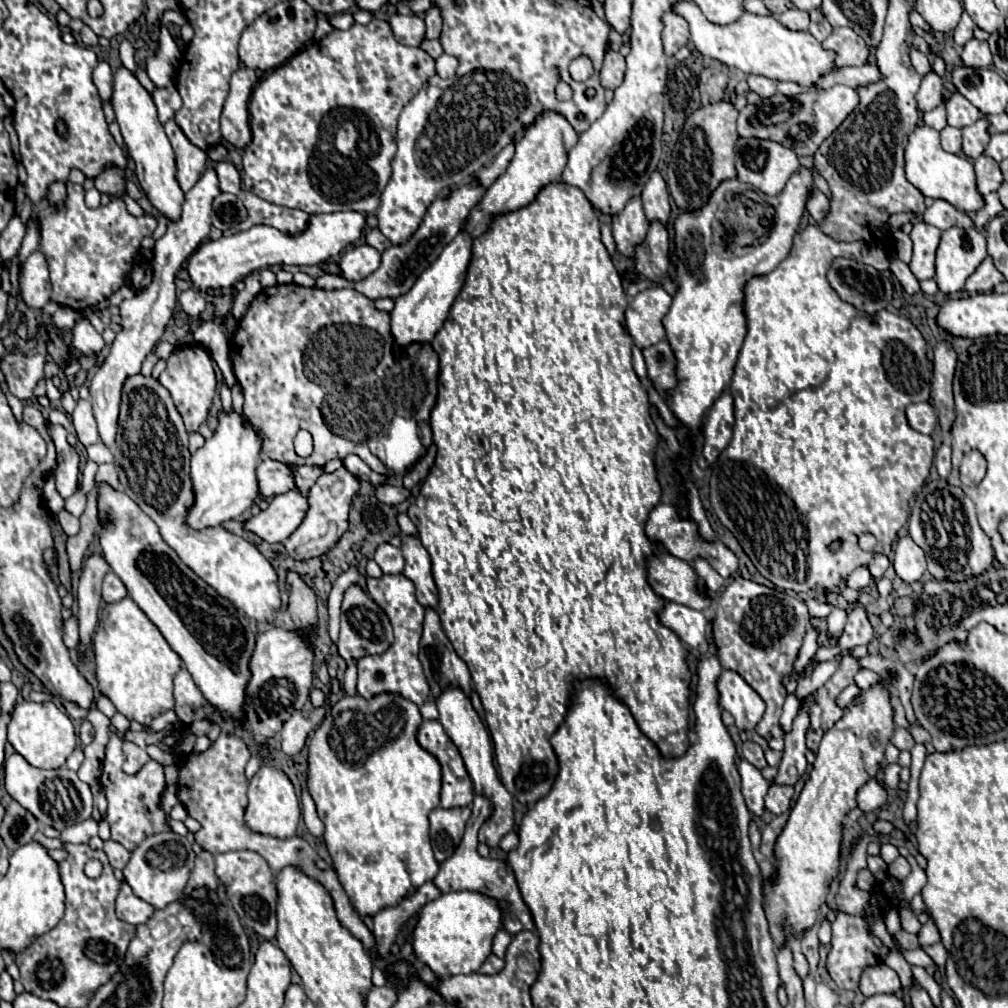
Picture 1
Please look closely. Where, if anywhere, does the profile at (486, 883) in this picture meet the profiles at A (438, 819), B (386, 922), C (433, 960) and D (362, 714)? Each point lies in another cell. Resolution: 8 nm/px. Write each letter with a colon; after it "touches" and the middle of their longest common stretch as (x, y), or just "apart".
A: touches (461, 838)
B: touches (437, 886)
C: touches (485, 895)
D: touches (437, 872)

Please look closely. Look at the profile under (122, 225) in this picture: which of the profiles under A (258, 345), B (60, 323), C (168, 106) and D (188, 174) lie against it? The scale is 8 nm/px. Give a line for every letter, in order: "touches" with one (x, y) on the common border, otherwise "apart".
A: apart
B: touches (68, 307)
C: apart
D: apart

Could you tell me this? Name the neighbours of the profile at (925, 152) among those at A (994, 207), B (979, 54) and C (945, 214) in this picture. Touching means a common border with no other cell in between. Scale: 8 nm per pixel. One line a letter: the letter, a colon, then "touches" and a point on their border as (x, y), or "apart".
A: touches (982, 207)
B: apart
C: touches (953, 206)

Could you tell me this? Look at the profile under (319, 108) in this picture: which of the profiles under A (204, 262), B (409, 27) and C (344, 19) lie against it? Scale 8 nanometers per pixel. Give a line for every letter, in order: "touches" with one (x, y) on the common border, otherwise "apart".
A: touches (340, 211)
B: touches (397, 40)
C: touches (344, 29)

